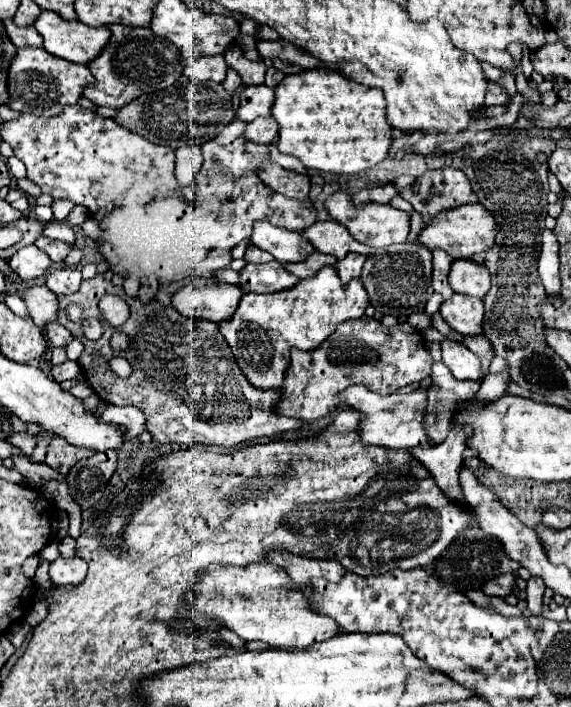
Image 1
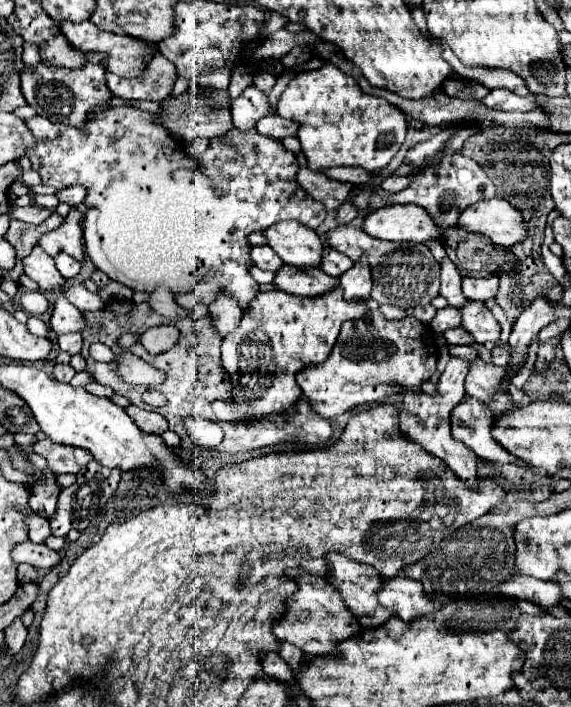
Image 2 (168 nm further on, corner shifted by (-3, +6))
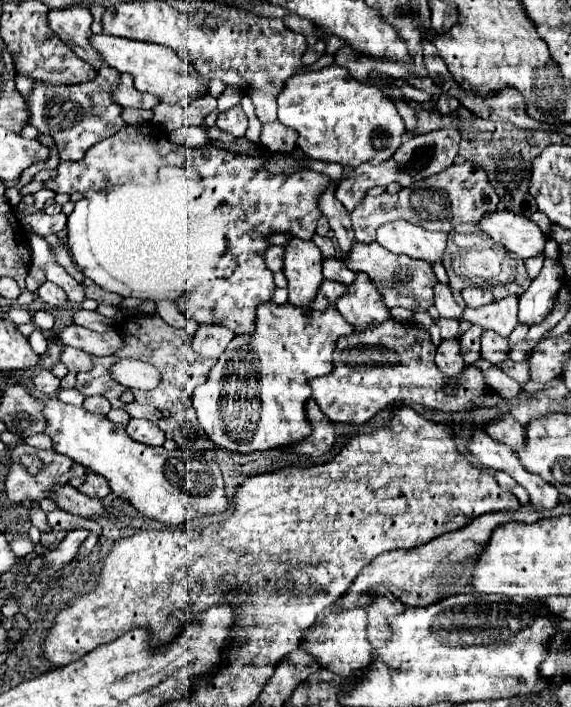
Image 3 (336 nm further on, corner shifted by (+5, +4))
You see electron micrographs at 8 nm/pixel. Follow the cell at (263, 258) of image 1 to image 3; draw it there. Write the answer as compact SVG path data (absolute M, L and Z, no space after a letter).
M272 245L266 251L266 265L274 273L282 271L282 267L284 267L284 247L282 245Z

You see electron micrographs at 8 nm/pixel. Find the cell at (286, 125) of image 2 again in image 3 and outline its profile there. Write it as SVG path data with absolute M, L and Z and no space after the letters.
M278 121L264 123L260 143L276 153L292 153L296 149L296 131L280 125Z

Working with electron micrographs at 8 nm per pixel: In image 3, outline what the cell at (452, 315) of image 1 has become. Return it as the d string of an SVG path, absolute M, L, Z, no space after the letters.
M484 329L484 333L482 333L482 359L488 361L490 365L498 367L500 363L504 363L508 359L508 355L510 355L508 337L500 337L492 329Z

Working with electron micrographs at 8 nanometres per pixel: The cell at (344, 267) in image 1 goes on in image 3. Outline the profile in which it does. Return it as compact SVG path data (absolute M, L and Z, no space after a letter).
M364 273L356 275L356 281L348 287L348 293L338 299L336 309L354 327L354 333L390 319L390 307L386 307L380 293Z

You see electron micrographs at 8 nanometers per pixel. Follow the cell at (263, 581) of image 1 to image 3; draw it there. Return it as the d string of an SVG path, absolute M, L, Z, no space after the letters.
M362 607L348 611L332 611L332 619L316 625L316 629L312 631L314 635L310 637L310 651L318 657L322 667L326 667L328 671L340 677L350 677L362 671L364 667L368 667L372 659L376 659L376 653L368 641L366 627L368 627L368 619Z

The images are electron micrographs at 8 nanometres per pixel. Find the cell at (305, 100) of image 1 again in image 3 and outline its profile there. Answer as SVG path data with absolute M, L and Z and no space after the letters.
M340 65L286 79L278 95L278 121L298 131L298 149L306 157L352 167L366 161L372 165L388 161L406 133L394 103L376 87L352 79L348 69Z

